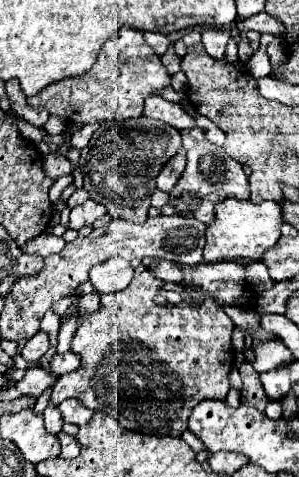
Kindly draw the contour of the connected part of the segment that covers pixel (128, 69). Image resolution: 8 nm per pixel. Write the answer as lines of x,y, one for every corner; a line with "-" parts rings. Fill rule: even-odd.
120,28
110,36
110,40
104,42
100,48
100,54
90,68
90,72
74,78
66,78
62,82
54,82
46,86
42,92
36,96
28,98
28,104
34,108
46,108
52,116
62,118
66,124
94,124
96,120
128,120
128,118
138,118
142,116
142,104
144,98
148,96
158,96
166,86
170,86
170,76
160,62
160,56
152,52
152,48
144,42
142,32
134,28

